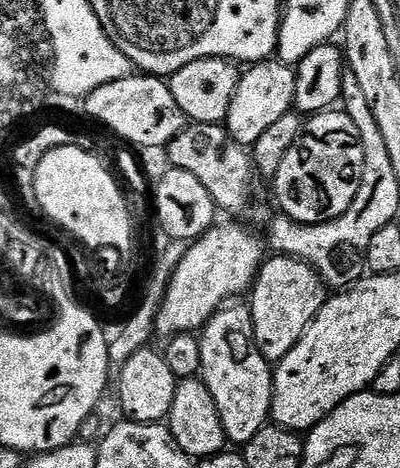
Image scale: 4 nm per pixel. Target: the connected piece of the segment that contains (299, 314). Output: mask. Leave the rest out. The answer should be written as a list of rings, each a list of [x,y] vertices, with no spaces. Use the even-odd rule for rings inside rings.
[[[272,255],[260,266],[251,286],[255,345],[269,363],[279,363],[302,339],[308,325],[318,315],[326,300],[326,286],[319,273],[297,257]],[[325,292],[325,293],[324,293]]]

